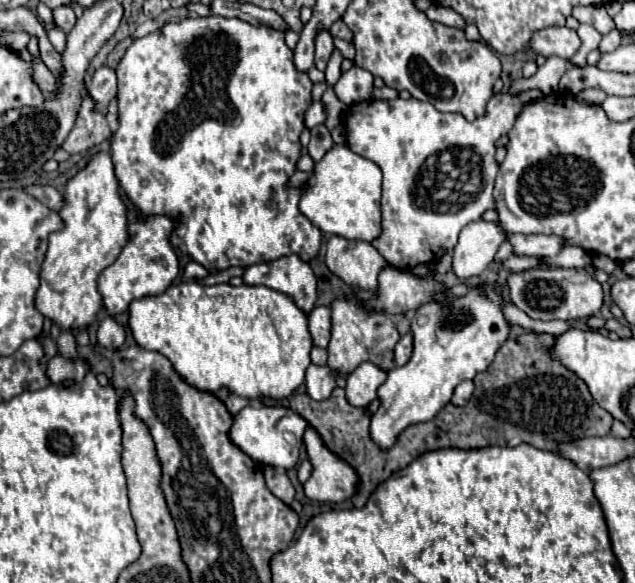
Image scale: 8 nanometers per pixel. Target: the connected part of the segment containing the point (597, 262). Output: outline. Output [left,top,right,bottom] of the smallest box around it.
[592,254,617,274]

